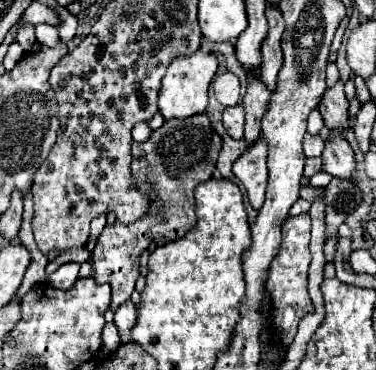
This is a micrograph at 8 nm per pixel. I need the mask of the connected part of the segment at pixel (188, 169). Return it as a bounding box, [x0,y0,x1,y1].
[91,114,221,308]

